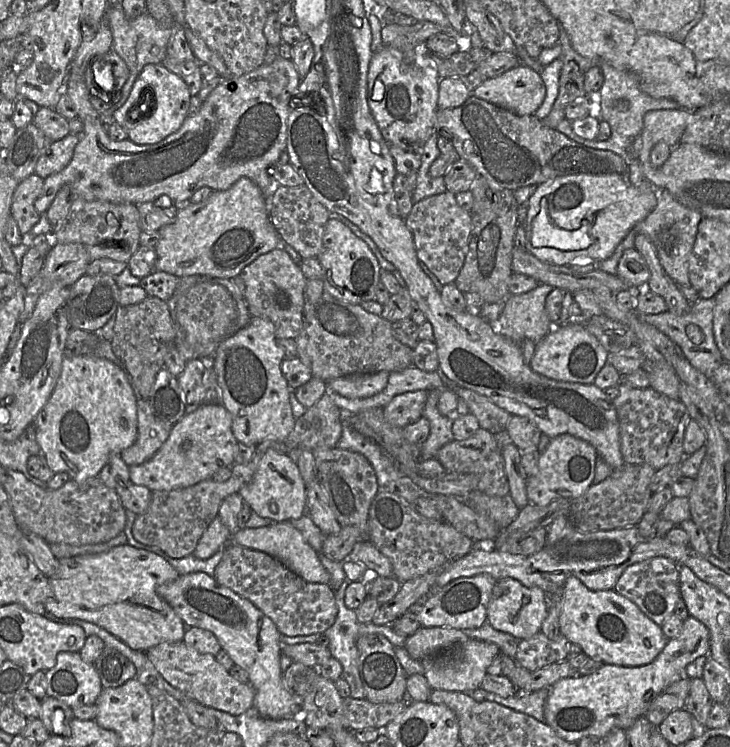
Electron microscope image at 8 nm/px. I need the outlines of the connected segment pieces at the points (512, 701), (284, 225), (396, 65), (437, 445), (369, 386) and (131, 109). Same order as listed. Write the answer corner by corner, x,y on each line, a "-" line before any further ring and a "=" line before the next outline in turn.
543,688
535,692
517,691
516,695
508,698
488,693
487,699
517,712
529,715
540,722
545,722
544,706
549,694
550,689
=
306,185
275,186
269,199
271,222
284,244
293,247
302,258
317,257
327,221
331,213
318,202
=
384,45
382,50
373,54
368,72
368,102
381,134
390,146
422,149
435,130
441,79
432,55
425,46
403,54
=
432,389
428,393
423,416
429,421
430,434
420,448
419,459
421,460
435,459
438,450
454,440
452,432
454,420
440,414
437,407
441,393
442,389
=
390,373
354,374
332,379
327,383
331,392
349,399
364,399
380,393
387,385
=
147,64
133,84
125,105
111,114
112,122
119,124
127,133
128,139
139,145
156,144
176,132
189,115
190,91
185,81
162,64

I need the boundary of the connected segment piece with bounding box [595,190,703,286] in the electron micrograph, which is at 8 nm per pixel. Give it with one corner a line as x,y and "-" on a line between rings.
659,190
657,206
653,212
628,233
609,258
595,261
596,269
609,274
616,274
617,265
623,252
635,246
636,234
644,234
655,244
659,261
666,274
678,286
690,285
689,258
702,219
703,216
699,211
682,205
668,191

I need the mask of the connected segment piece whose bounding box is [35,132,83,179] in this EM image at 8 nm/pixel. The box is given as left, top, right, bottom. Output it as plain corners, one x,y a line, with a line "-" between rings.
83,132
81,134
69,134
63,139
52,142
37,161
35,174
45,179
63,170
70,163
74,149
82,135

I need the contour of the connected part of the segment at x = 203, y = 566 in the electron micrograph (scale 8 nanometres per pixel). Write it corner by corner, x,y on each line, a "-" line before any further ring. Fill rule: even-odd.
128,538
127,543
133,547
151,551
162,556
180,575
205,573
209,576
213,576
216,567
220,564
224,555
224,549
221,549
215,555
206,560
198,559
193,554
184,558
172,558
158,547
142,544
135,538

